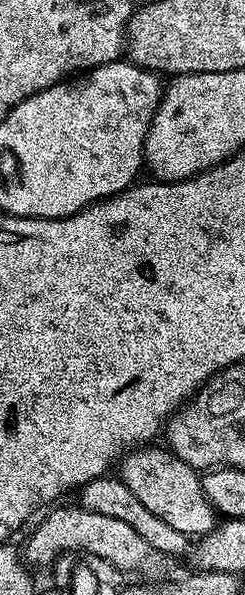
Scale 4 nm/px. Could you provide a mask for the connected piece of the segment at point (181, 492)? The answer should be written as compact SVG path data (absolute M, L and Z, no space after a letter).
M137 447L119 462L118 476L120 481L126 483L126 487L130 487L130 491L134 491L134 495L138 495L138 499L142 499L143 505L153 515L158 515L158 519L170 523L170 527L187 533L189 538L196 539L203 534L211 533L218 524L218 514L202 491L201 474L197 470L191 469L182 459L178 459L171 449L167 447L152 448L156 447Z

